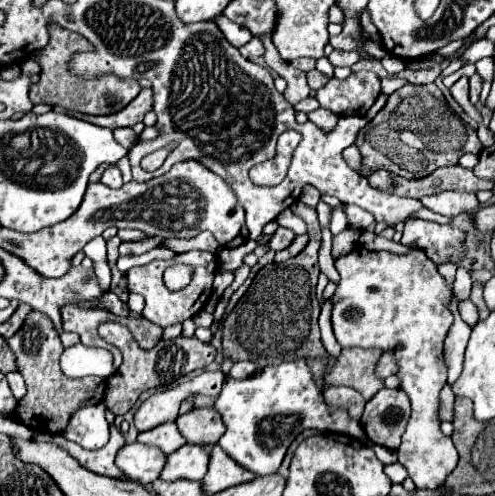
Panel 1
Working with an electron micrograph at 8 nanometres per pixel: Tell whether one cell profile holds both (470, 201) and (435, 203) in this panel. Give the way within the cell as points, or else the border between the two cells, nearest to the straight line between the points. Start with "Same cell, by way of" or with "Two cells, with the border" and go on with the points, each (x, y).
Same cell, by way of (452, 197)

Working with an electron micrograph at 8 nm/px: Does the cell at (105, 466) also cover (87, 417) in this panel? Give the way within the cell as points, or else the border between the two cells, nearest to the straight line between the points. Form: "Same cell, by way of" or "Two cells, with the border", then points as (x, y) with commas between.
Two cells, with the border (63, 434), (68, 440), (74, 441), (85, 449), (97, 450), (109, 442), (110, 424)

